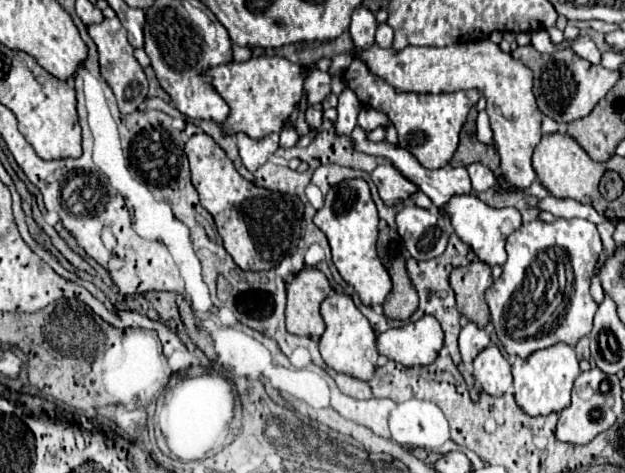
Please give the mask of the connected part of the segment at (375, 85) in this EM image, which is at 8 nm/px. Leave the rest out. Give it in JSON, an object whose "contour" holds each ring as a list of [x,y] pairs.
{"contour":[[[353,61],[349,69],[345,71],[347,87],[359,97],[359,101],[365,107],[373,107],[377,111],[383,111],[389,121],[395,125],[399,133],[399,145],[407,151],[411,151],[419,163],[427,169],[441,169],[445,167],[457,145],[459,145],[459,133],[467,119],[469,109],[479,101],[479,91],[455,91],[455,93],[397,93],[393,87],[389,87],[381,77],[373,75],[361,61]]]}

